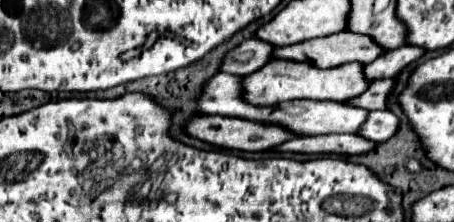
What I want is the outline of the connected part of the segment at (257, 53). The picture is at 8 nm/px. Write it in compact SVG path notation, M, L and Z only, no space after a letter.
M249 39L241 43L237 49L229 51L225 57L225 73L233 75L251 75L265 67L269 61L273 61L275 45L261 41L261 39Z

